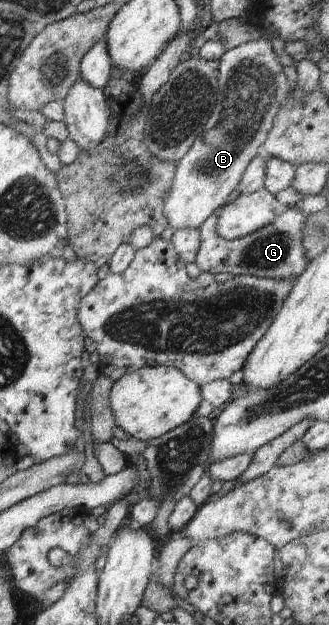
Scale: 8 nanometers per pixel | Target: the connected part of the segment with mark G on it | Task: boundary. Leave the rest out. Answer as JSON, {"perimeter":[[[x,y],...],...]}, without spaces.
{"perimeter":[[[289,205],[283,214],[279,214],[271,224],[255,230],[242,238],[225,240],[217,236],[214,229],[216,213],[205,220],[198,229],[200,248],[195,256],[195,264],[201,272],[217,275],[224,273],[232,277],[255,276],[271,280],[297,280],[308,266],[307,254],[303,248],[303,224],[308,215],[301,212],[297,205]]]}

